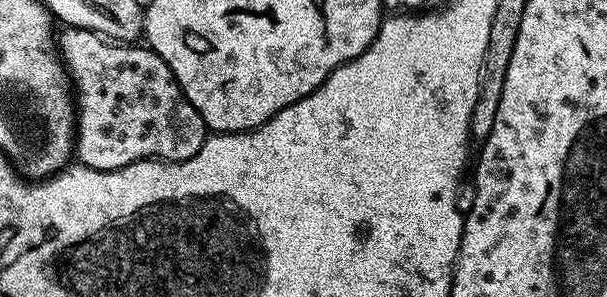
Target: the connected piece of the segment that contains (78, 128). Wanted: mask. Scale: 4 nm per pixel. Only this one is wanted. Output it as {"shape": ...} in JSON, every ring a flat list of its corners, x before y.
{"shape":[[65,26,62,31,59,57,75,91,75,158,80,165,92,170,118,170,132,162,182,162,199,152,207,137,203,116,187,100,171,68,154,50,141,44,114,44,100,34,74,26]]}

